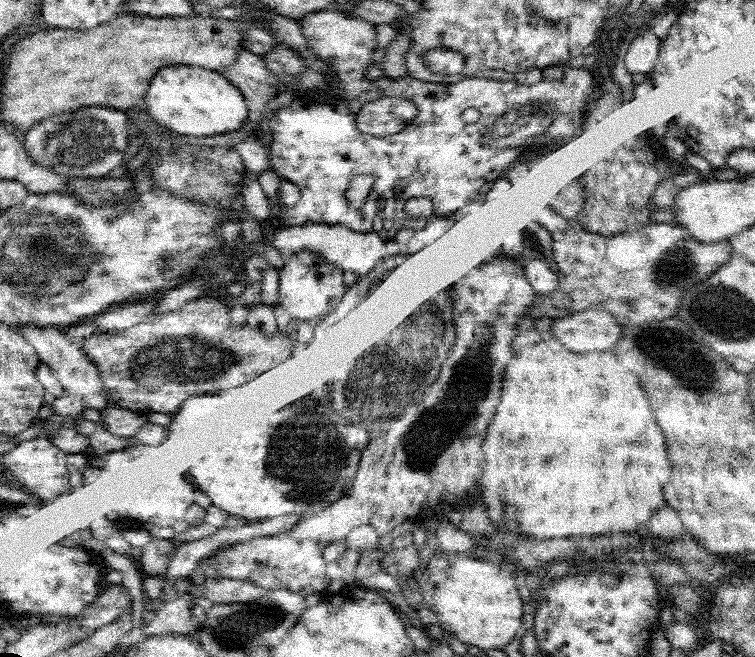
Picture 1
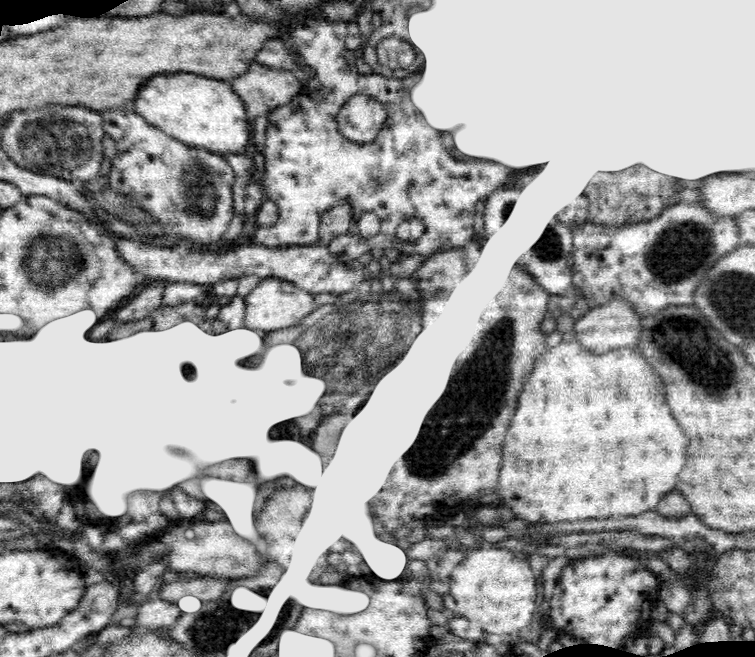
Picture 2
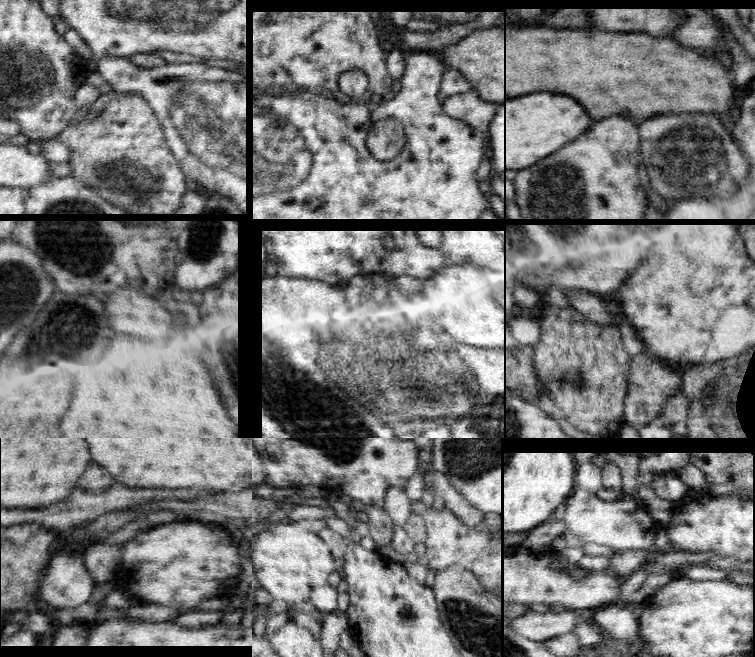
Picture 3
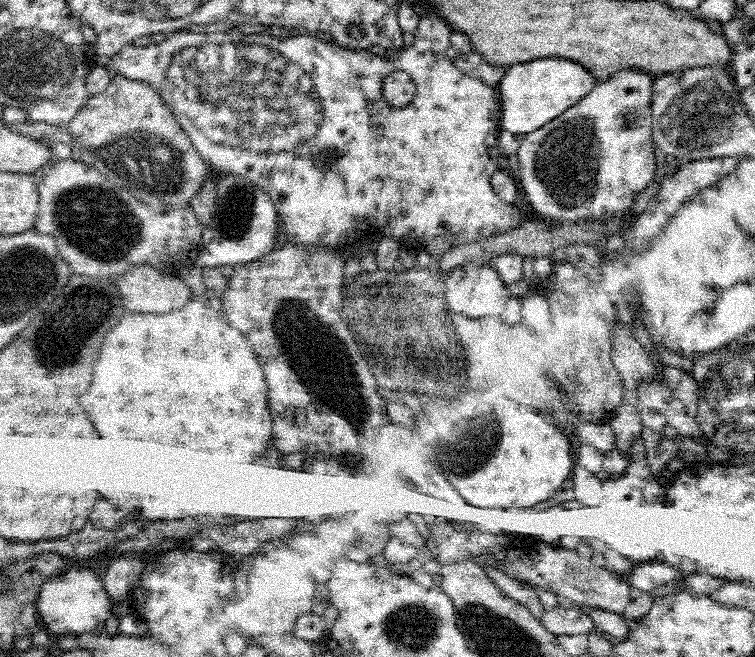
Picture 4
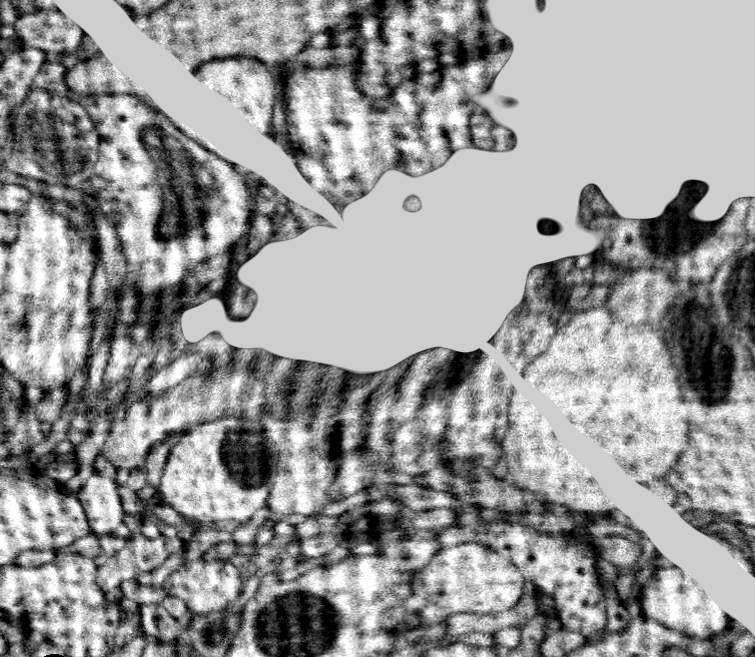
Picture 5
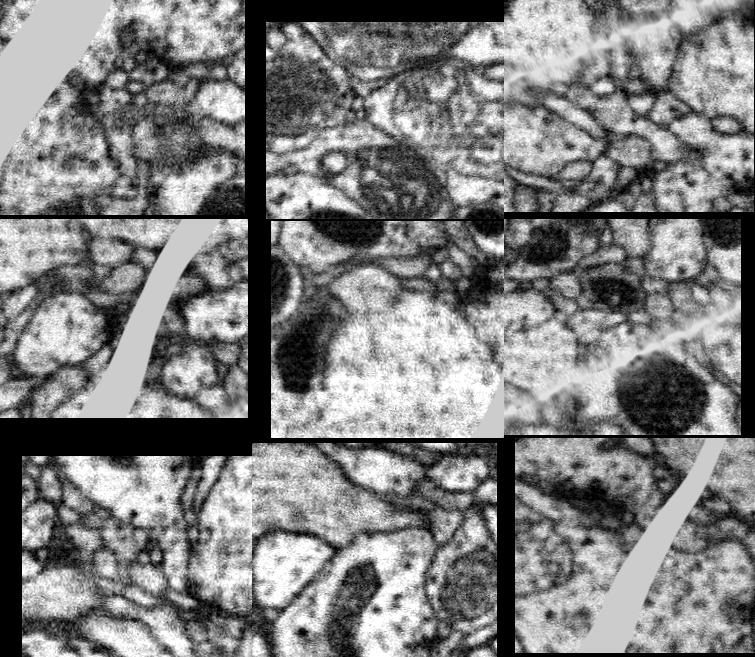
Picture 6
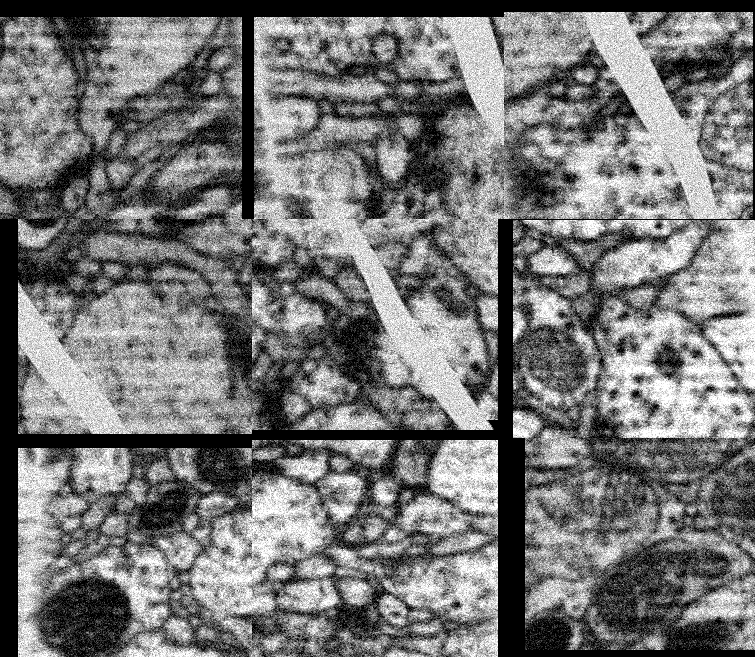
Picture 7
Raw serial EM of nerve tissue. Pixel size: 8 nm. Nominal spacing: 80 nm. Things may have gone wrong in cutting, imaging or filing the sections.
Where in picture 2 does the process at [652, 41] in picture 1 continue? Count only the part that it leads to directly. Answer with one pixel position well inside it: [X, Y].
[412, 169]

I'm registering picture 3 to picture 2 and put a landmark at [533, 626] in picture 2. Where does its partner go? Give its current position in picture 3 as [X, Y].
[263, 593]

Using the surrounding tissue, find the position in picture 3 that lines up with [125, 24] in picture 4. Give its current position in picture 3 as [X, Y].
[117, 41]

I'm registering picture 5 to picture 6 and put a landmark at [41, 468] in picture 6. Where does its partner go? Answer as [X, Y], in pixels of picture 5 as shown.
[265, 224]

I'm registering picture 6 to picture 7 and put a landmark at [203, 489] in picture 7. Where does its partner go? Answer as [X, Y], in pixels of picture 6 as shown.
[568, 264]

